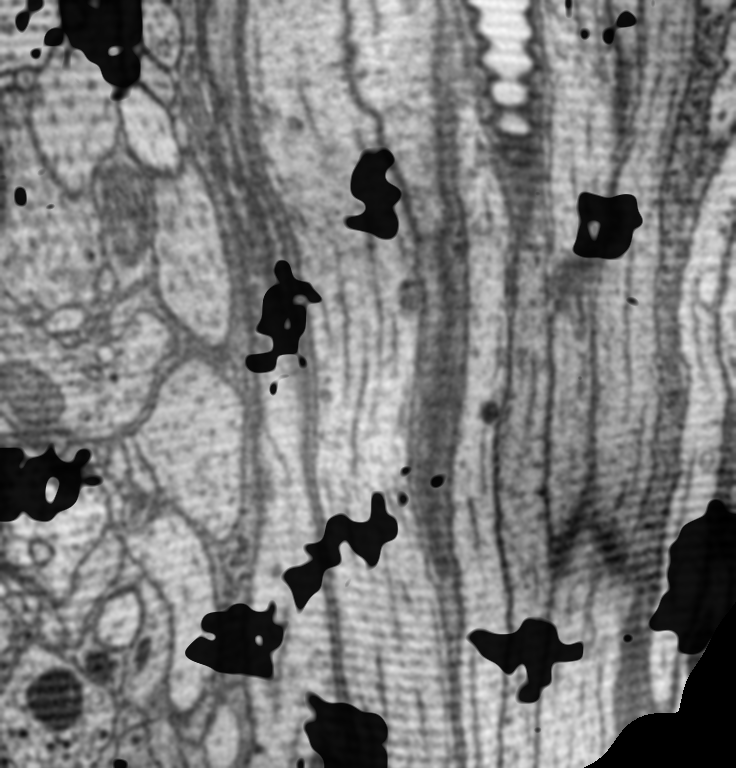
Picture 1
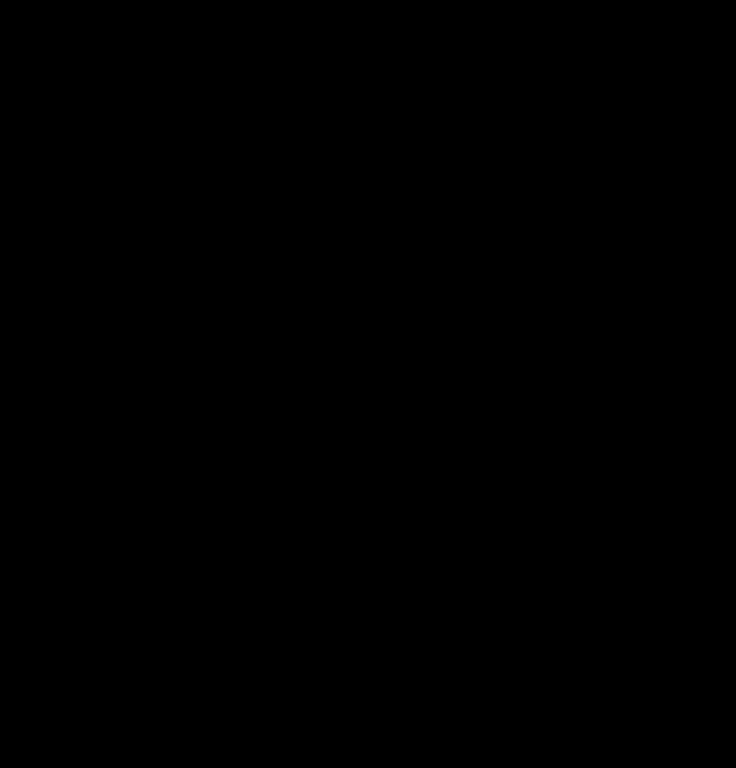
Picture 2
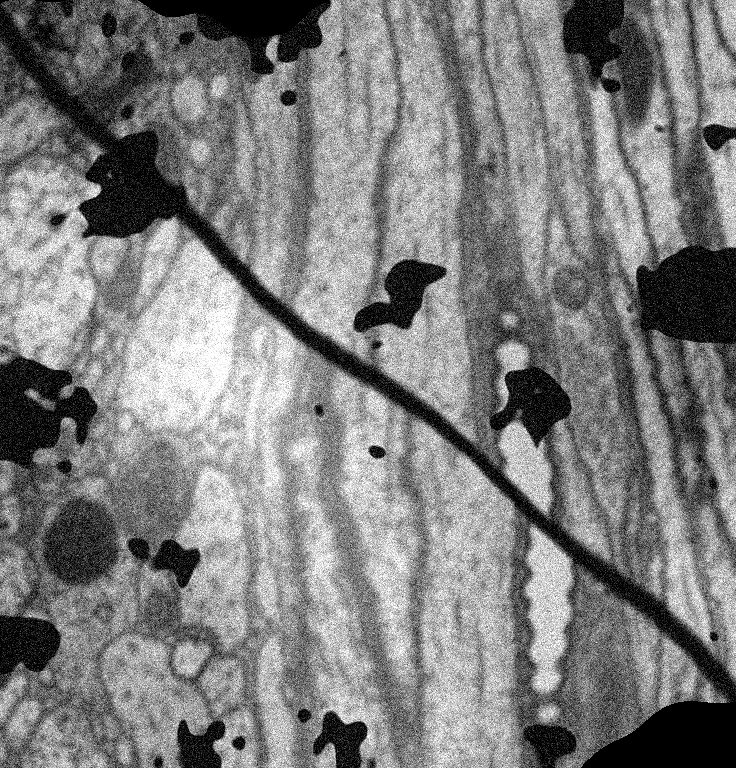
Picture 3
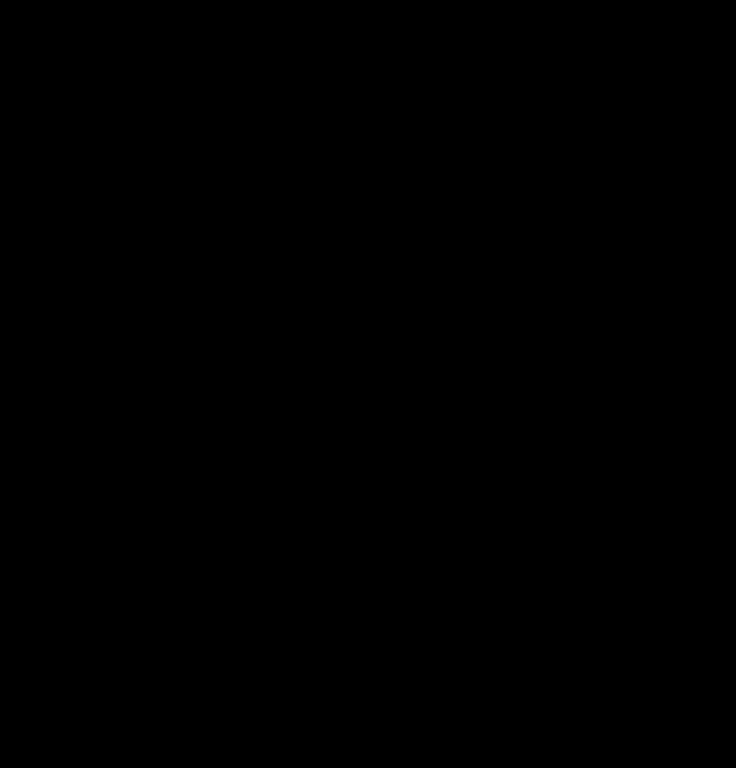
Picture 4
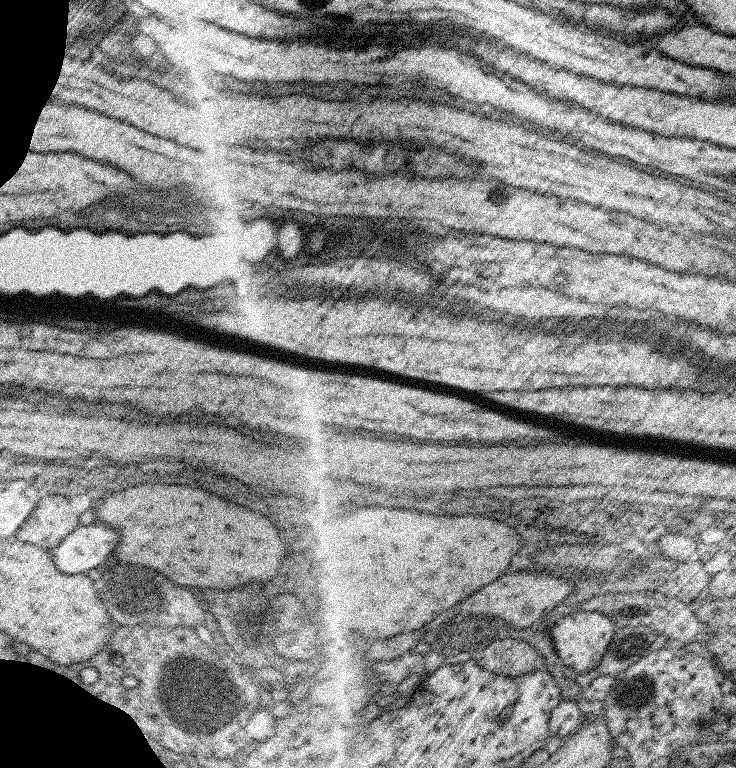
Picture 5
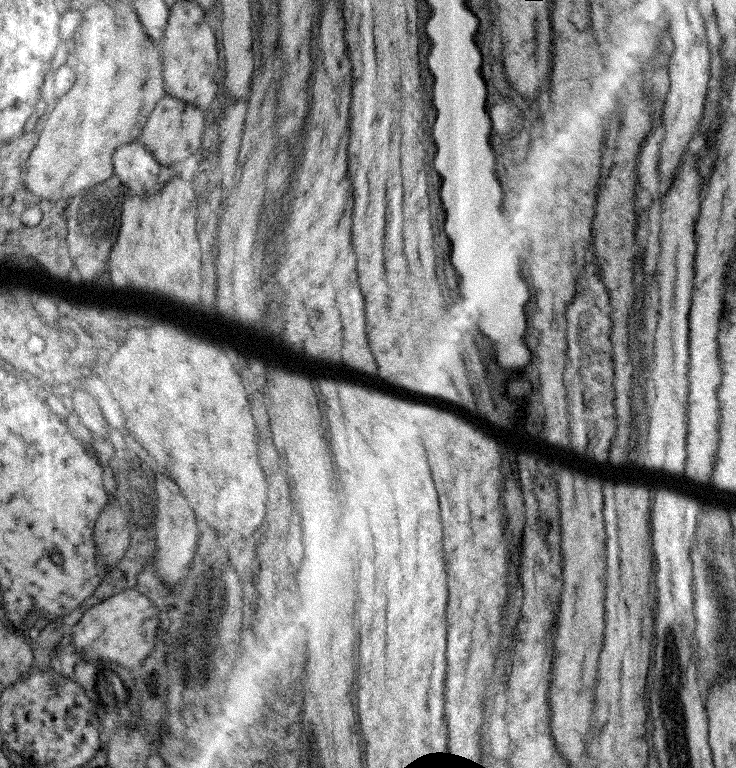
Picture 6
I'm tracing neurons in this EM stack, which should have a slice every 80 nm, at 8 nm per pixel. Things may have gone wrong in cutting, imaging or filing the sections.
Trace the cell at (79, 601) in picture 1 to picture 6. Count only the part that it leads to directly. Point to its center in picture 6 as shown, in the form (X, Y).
(112, 534)

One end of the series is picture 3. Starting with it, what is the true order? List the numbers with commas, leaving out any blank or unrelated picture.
3, 6, 5, 1

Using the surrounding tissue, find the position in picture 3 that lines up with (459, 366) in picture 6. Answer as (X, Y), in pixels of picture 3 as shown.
(462, 410)

